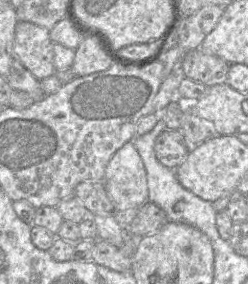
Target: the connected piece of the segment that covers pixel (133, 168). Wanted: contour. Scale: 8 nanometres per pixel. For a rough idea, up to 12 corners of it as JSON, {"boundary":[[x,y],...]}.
{"boundary":[[133,142],[110,159],[103,184],[115,211],[149,202]]}

